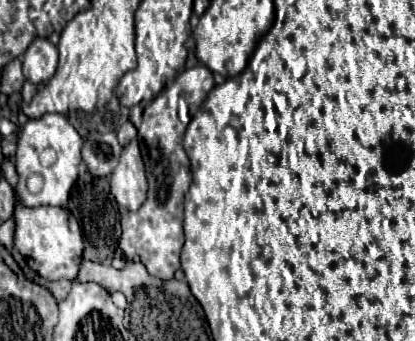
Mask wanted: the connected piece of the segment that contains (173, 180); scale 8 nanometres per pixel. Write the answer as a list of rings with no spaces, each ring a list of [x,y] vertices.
[[[205,65],[185,69],[144,109],[142,123],[137,131],[149,181],[149,195],[139,211],[123,213],[123,233],[119,239],[119,247],[123,249],[127,259],[143,263],[151,275],[165,281],[171,279],[173,273],[181,267],[179,255],[183,247],[183,197],[185,187],[191,185],[191,165],[183,149],[183,135],[192,115],[177,83],[197,83],[197,87],[185,87],[185,91],[189,91],[189,103],[193,103],[193,107],[197,107],[201,99],[204,101],[205,95],[209,95],[215,85],[213,73]]]

